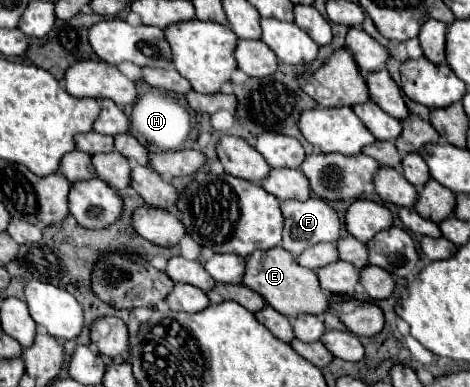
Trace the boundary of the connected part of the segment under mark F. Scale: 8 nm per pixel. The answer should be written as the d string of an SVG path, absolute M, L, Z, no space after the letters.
M308 198L308 202L286 200L282 202L282 214L286 218L282 248L302 254L308 246L320 242L338 242L342 238L342 224L334 208L320 198Z

